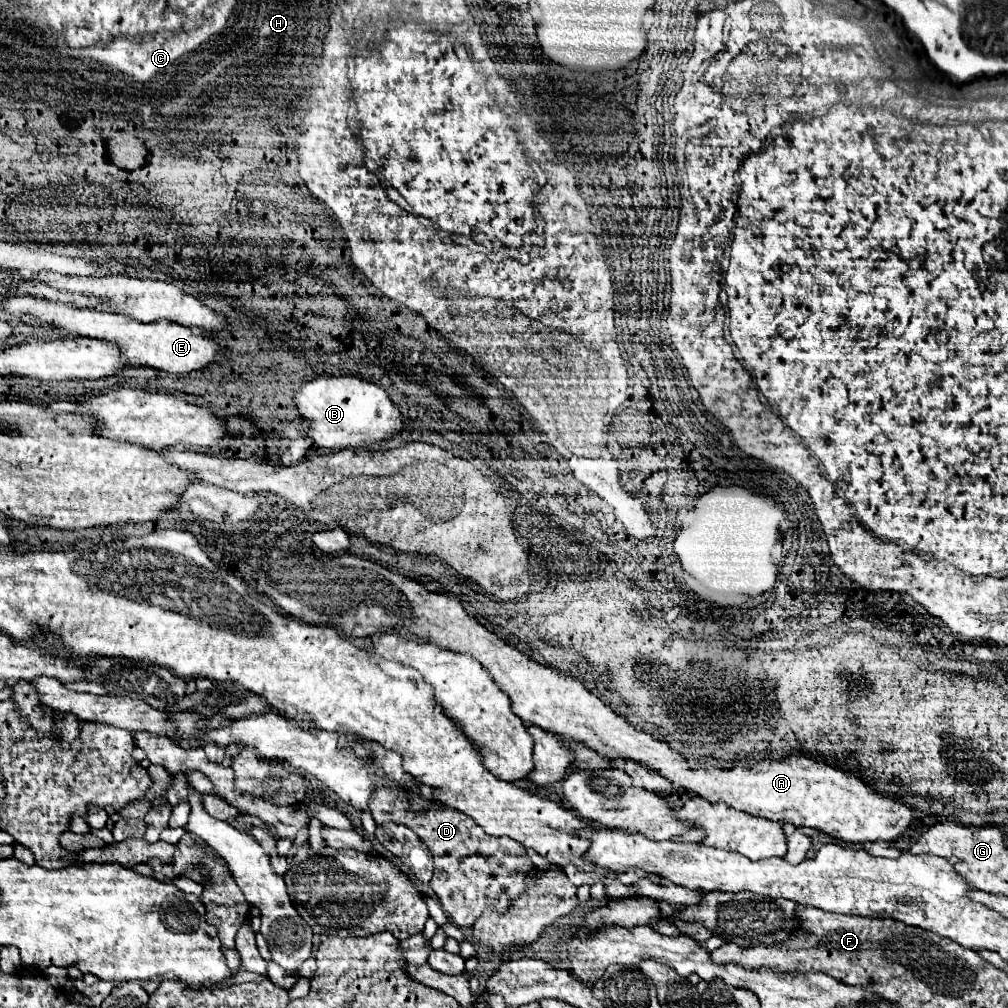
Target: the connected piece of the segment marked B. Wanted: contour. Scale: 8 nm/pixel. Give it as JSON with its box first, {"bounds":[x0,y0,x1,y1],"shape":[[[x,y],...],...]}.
{"bounds":[293,377,405,449],"shape":[[[315,377],[305,381],[293,397],[293,405],[303,419],[311,425],[307,427],[307,437],[311,437],[319,447],[325,449],[347,449],[347,447],[371,447],[383,443],[405,431],[399,407],[389,399],[387,391],[375,383],[357,377]]]}

